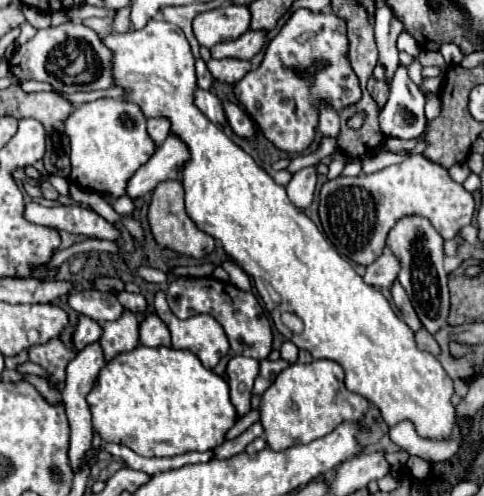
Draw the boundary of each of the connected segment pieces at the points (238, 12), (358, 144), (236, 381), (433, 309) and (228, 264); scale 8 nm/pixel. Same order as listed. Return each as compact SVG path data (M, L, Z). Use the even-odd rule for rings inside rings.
M228 5L224 9L206 11L200 13L192 23L198 43L208 49L216 43L238 39L242 33L248 31L248 25L250 11L246 5Z
M362 85L362 91L364 91L362 101L360 101L356 107L344 109L344 111L340 113L342 133L340 133L340 137L338 137L338 145L340 145L340 149L342 149L344 153L348 153L348 157L358 157L358 159L364 159L366 155L372 155L374 151L378 151L380 145L382 145L382 141L384 141L384 133L382 133L380 127L378 127L378 107L376 107L376 103L372 101L372 97L368 95L368 91L364 89L364 85ZM360 111L364 113L364 125L362 125L360 129L350 129L350 127L346 125L348 119L350 119L354 113L360 113Z
M234 355L226 367L228 383L230 383L230 397L236 407L238 417L244 417L250 411L250 397L252 397L252 383L258 375L258 361L252 357Z
M408 215L402 217L388 233L386 239L388 249L394 253L394 257L400 261L400 273L398 273L398 281L402 283L402 287L406 289L408 297L412 297L412 307L418 313L418 319L422 321L422 327L426 331L430 331L432 335L446 325L448 319L448 307L450 307L450 299L448 299L448 273L444 271L444 239L440 237L440 233L436 233L436 229L432 227L432 223L426 217L416 217L416 215Z
M224 261L222 263L222 267L228 271L228 275L230 275L230 281L238 287L238 289L244 289L244 291L248 291L252 285L250 285L250 277L236 265L236 263L232 263L232 261Z

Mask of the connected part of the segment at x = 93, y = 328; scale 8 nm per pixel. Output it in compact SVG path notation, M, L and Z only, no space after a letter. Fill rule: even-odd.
M80 315L80 317L78 317L78 325L76 325L74 333L72 333L72 343L74 343L74 347L80 351L80 349L84 349L86 345L98 341L100 337L102 337L100 325L98 325L96 321L92 321L90 317L82 317L82 315Z

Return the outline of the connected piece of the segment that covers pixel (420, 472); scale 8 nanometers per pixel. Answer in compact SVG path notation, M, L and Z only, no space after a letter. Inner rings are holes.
M410 457L408 461L406 461L406 467L408 467L408 471L414 475L414 477L418 477L418 479L428 479L428 475L430 475L430 463L428 461L424 461L424 459L420 459L420 457Z

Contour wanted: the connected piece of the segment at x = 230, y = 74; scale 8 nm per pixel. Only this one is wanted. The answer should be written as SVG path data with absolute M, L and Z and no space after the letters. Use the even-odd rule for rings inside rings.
M210 59L206 65L216 81L228 85L238 83L250 71L250 61L242 59Z

